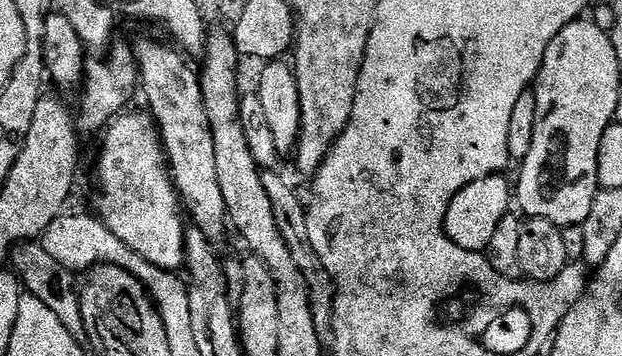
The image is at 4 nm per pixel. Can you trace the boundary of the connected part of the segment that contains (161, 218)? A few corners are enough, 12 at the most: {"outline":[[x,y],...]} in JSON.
{"outline":[[153,116],[111,120],[97,216],[179,270],[186,223]]}

